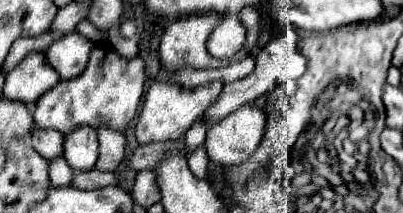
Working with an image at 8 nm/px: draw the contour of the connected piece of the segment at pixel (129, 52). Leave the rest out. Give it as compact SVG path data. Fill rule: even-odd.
M119 26L109 28L107 34L109 34L109 42L113 44L113 48L115 48L123 58L135 58L135 56L137 56L137 52L139 52L137 40L135 40L135 38L131 38L131 40L121 38L121 34L119 34Z

